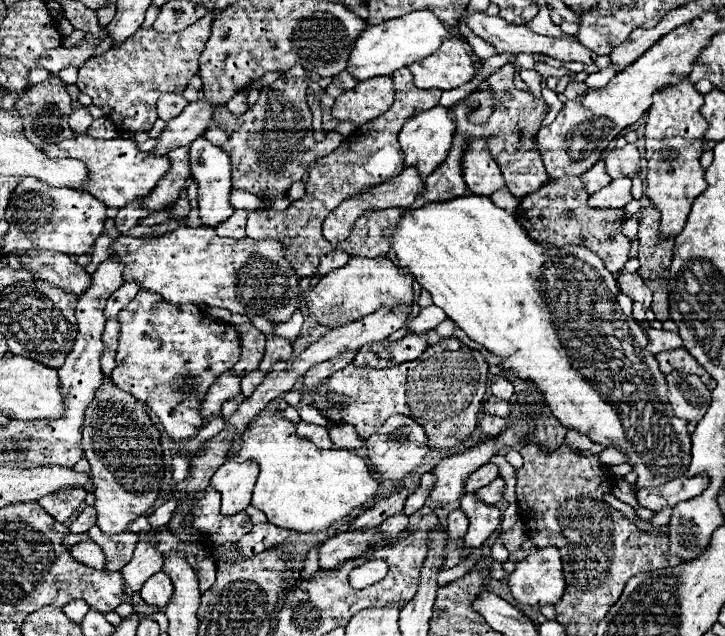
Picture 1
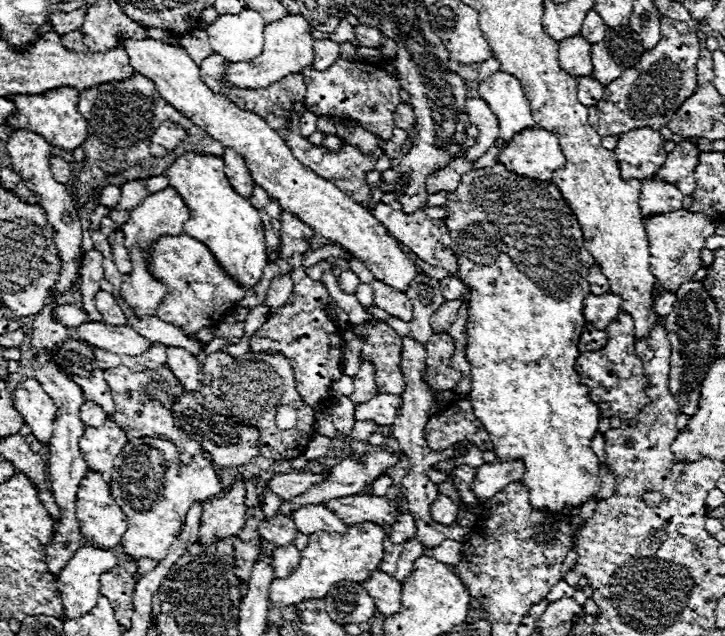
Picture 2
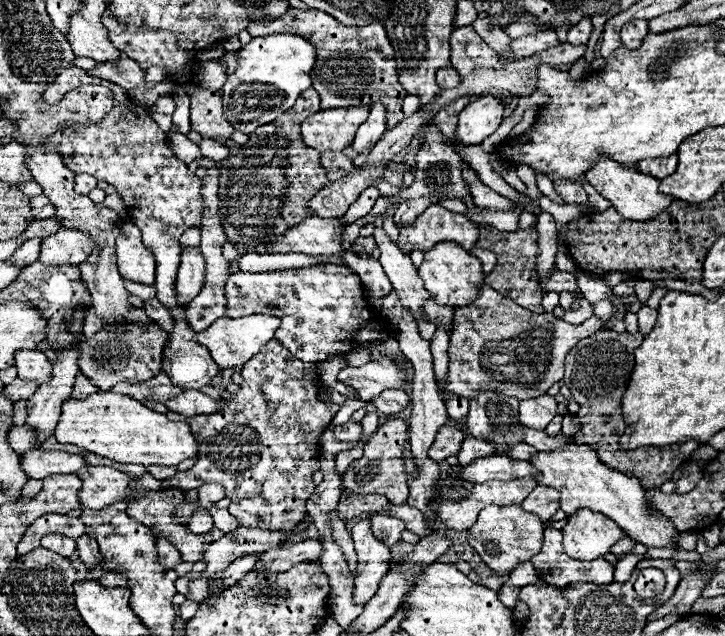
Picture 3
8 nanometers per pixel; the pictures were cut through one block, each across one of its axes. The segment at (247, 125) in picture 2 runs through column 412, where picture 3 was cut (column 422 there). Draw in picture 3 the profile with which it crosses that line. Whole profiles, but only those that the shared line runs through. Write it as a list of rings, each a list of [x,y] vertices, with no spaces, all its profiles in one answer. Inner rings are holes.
[[[440,242],[438,246],[432,248],[432,252],[426,252],[418,272],[426,284],[426,290],[432,294],[432,300],[436,300],[436,304],[444,304],[452,308],[472,304],[476,300],[476,294],[484,286],[484,278],[486,278],[480,260],[470,256],[464,248],[458,248],[458,244],[452,242]]]

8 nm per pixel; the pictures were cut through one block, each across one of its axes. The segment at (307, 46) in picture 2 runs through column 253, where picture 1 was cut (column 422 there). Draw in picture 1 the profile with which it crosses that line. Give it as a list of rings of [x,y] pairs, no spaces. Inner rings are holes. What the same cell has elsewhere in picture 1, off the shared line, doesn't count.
[[[458,38],[446,40],[436,54],[424,58],[422,62],[410,64],[408,68],[414,76],[414,84],[424,90],[454,90],[470,82],[476,74],[472,46]]]

